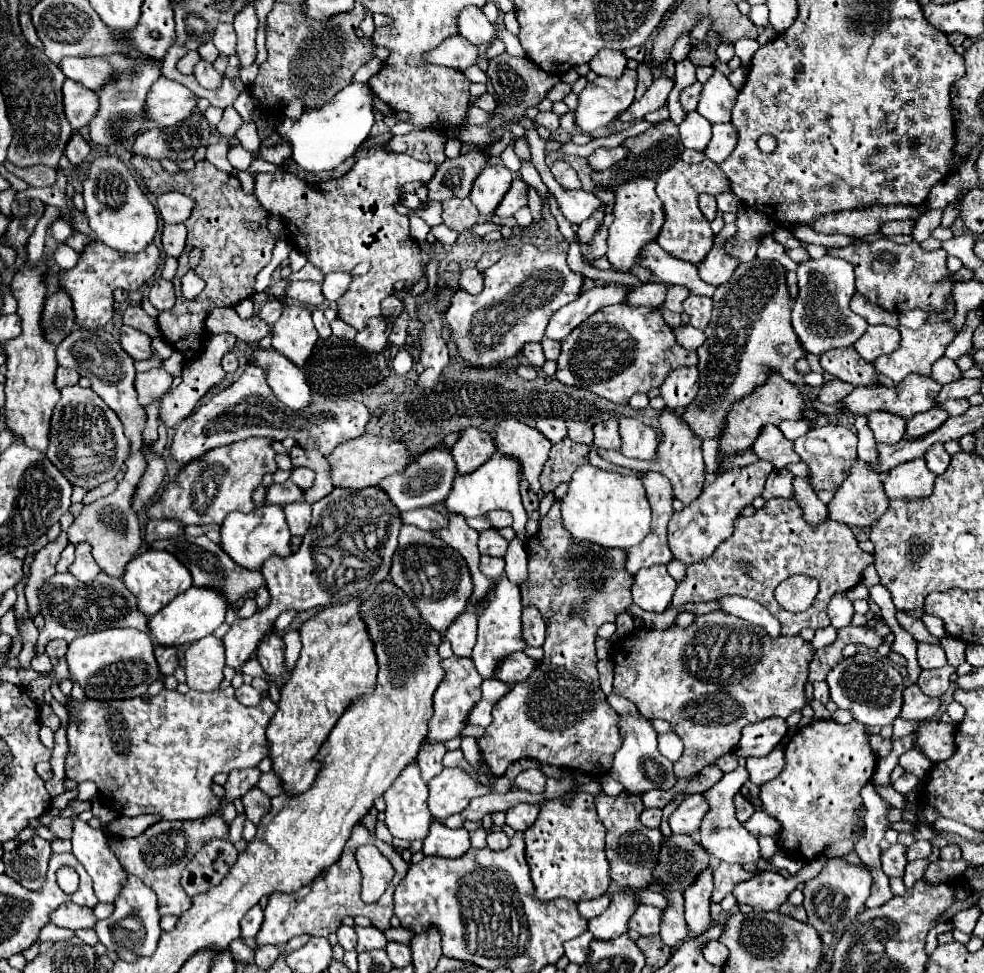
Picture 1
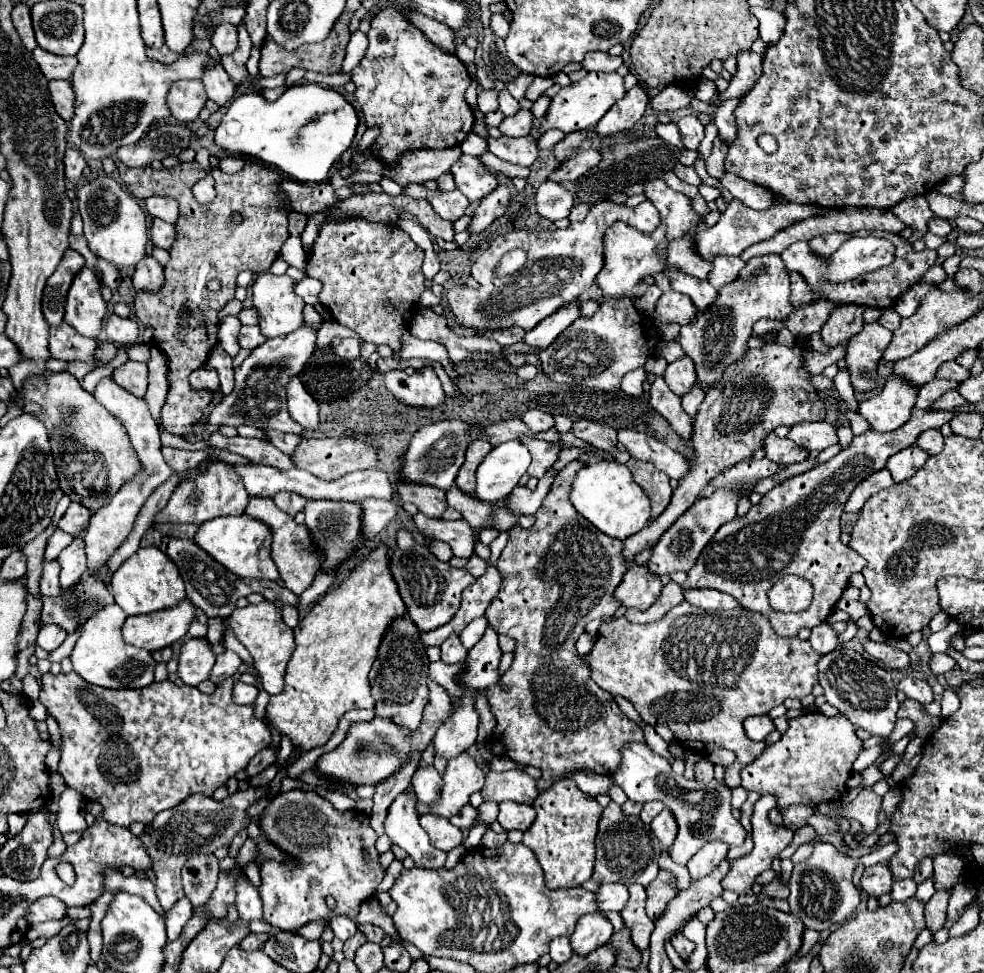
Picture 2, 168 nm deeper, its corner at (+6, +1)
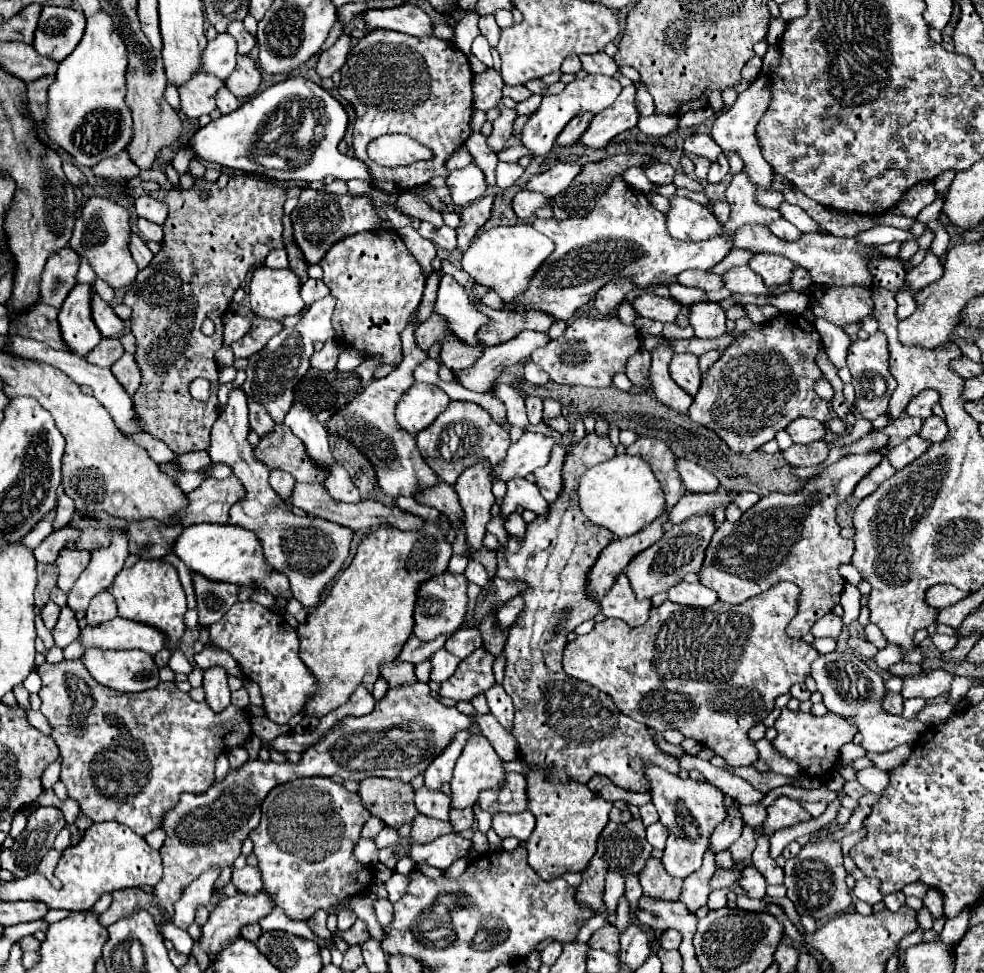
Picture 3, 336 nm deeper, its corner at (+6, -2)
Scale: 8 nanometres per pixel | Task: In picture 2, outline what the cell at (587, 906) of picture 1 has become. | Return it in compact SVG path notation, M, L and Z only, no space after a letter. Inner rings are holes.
M607 883L607 885L601 885L595 901L597 901L599 911L611 913L611 911L621 911L627 903L627 897L629 897L629 891L627 891L625 885Z

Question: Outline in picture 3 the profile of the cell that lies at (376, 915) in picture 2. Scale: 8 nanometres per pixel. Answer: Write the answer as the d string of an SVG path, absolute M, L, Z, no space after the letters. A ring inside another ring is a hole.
M379 898L375 900L375 914L377 914L377 920L381 922L381 926L389 926L391 920L393 920L393 906L387 898Z

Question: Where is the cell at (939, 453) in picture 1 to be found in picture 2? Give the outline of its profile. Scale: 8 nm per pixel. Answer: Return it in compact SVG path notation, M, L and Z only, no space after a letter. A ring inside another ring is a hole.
M929 429L925 433L919 435L917 439L917 445L927 453L927 455L937 455L943 451L943 435L941 431L935 431L935 429Z

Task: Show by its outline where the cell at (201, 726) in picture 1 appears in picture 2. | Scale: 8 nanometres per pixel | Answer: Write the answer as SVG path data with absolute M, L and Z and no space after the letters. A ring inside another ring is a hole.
M73 671L67 675L43 675L41 703L59 723L63 743L57 771L71 789L83 793L89 801L103 805L103 819L129 827L131 823L151 823L165 809L173 809L193 793L213 797L215 789L229 777L247 767L247 761L271 743L267 723L255 717L255 705L237 705L231 699L231 681L217 685L215 693L205 695L197 687L177 687L171 681L151 683L143 689L111 691L79 679Z

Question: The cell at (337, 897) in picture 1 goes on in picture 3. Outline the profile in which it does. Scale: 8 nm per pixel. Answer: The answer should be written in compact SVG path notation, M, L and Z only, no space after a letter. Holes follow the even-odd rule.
M311 776L275 786L261 804L261 824L249 834L255 846L253 852L259 858L263 890L271 894L275 906L293 920L309 920L319 908L331 908L335 902L369 888L373 872L353 856L353 846L361 838L361 828L369 816L359 804L359 796L333 778Z

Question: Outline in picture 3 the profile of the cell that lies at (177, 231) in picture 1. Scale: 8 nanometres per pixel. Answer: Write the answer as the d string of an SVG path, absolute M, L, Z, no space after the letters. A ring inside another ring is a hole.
M137 218L135 224L137 224L137 228L139 228L139 232L141 232L141 236L145 240L155 240L155 242L163 240L163 228L159 224L153 224L153 222L145 220L145 218Z

